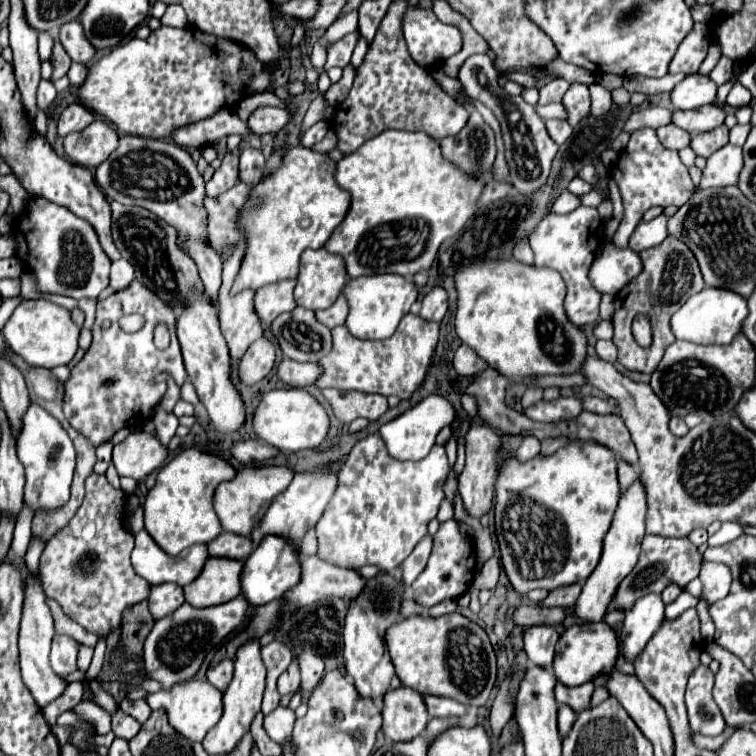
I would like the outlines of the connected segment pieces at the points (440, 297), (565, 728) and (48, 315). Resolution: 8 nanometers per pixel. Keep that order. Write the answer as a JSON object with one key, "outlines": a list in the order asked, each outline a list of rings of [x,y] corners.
{"outlines":[[[[435,287],[431,289],[425,299],[423,299],[423,307],[421,307],[421,317],[427,321],[435,321],[441,323],[443,317],[447,313],[447,293],[443,287]]],[[[561,705],[561,707],[559,707],[559,731],[561,731],[561,737],[565,737],[565,735],[569,733],[569,727],[573,725],[573,721],[575,721],[573,709]]],[[[23,299],[1,329],[1,333],[7,345],[29,365],[51,369],[57,365],[67,365],[73,359],[77,351],[79,327],[71,321],[71,313],[61,305],[55,305],[47,299]]]]}

